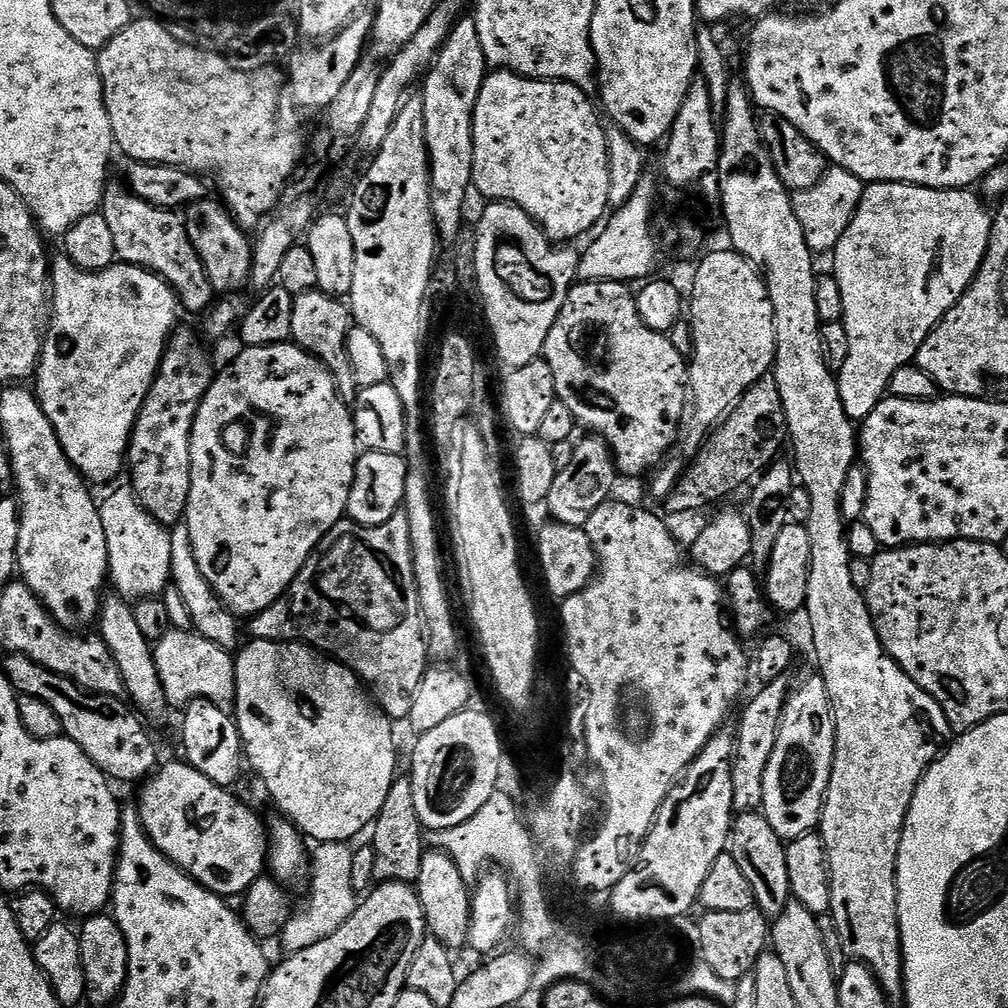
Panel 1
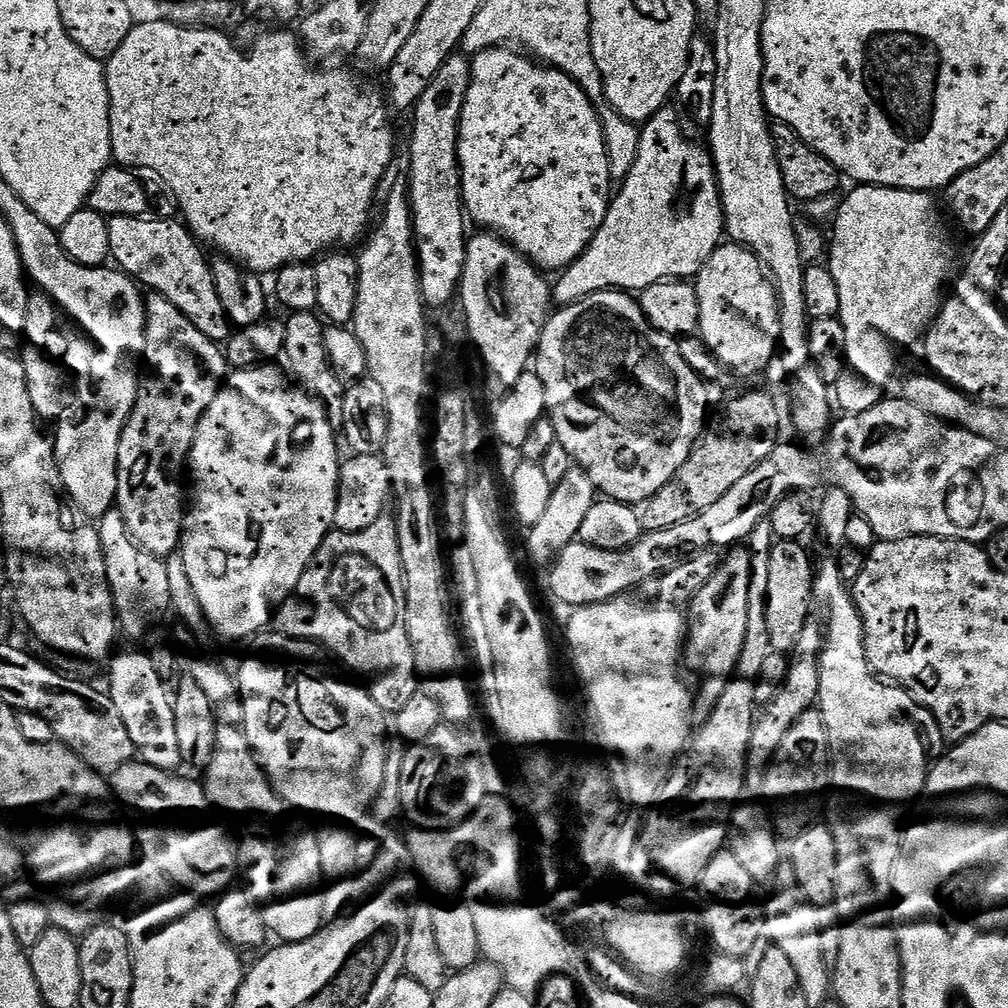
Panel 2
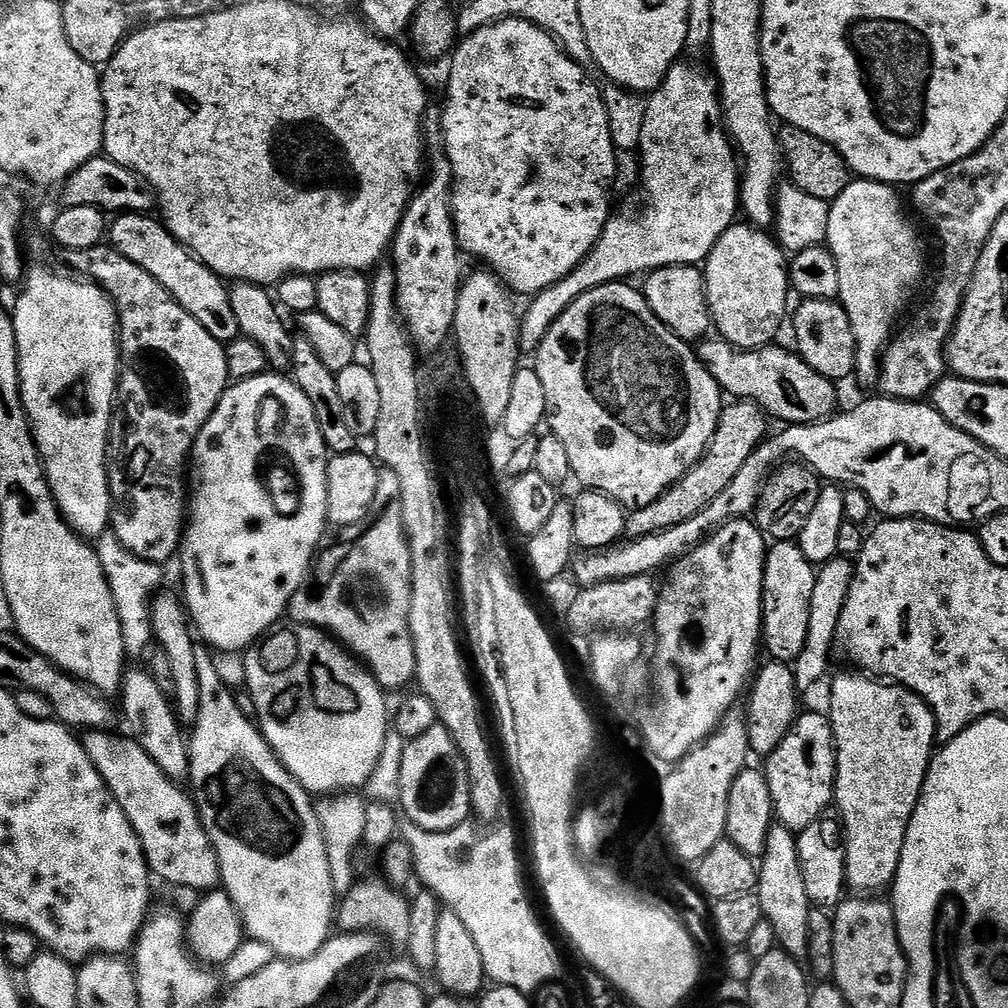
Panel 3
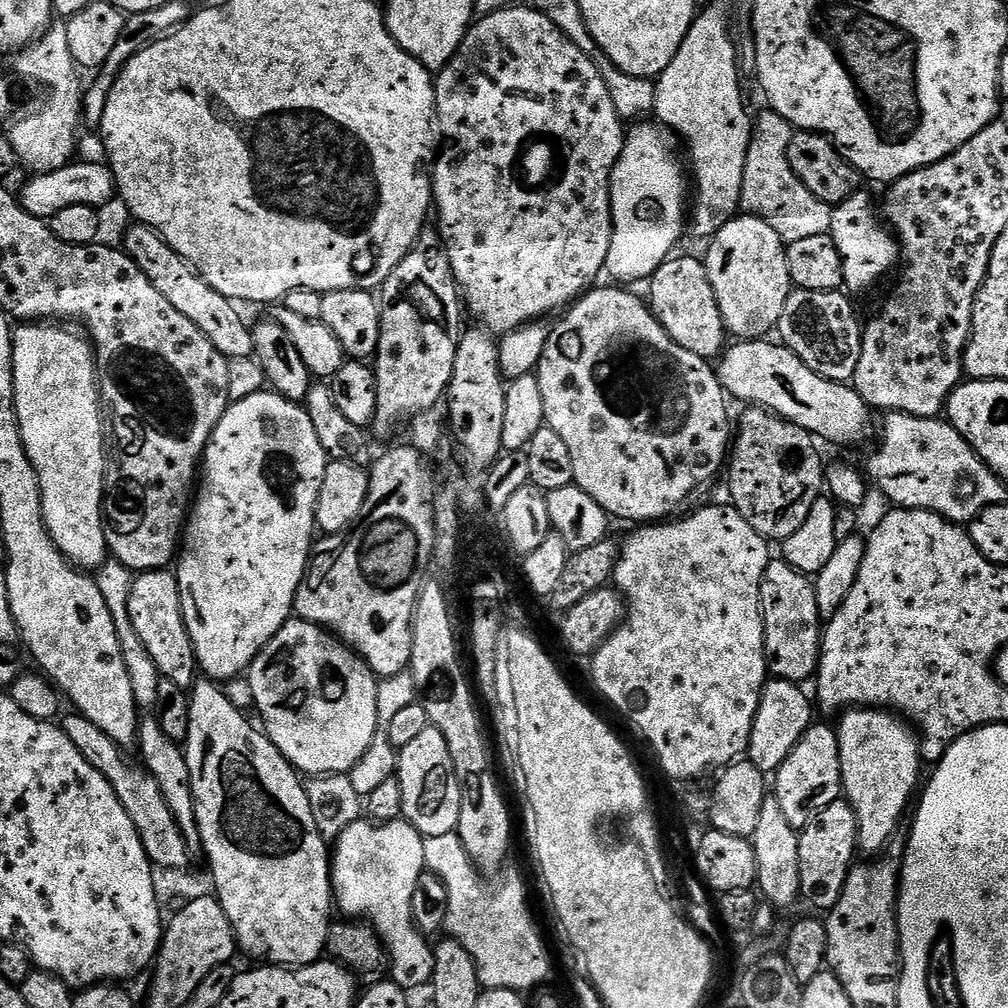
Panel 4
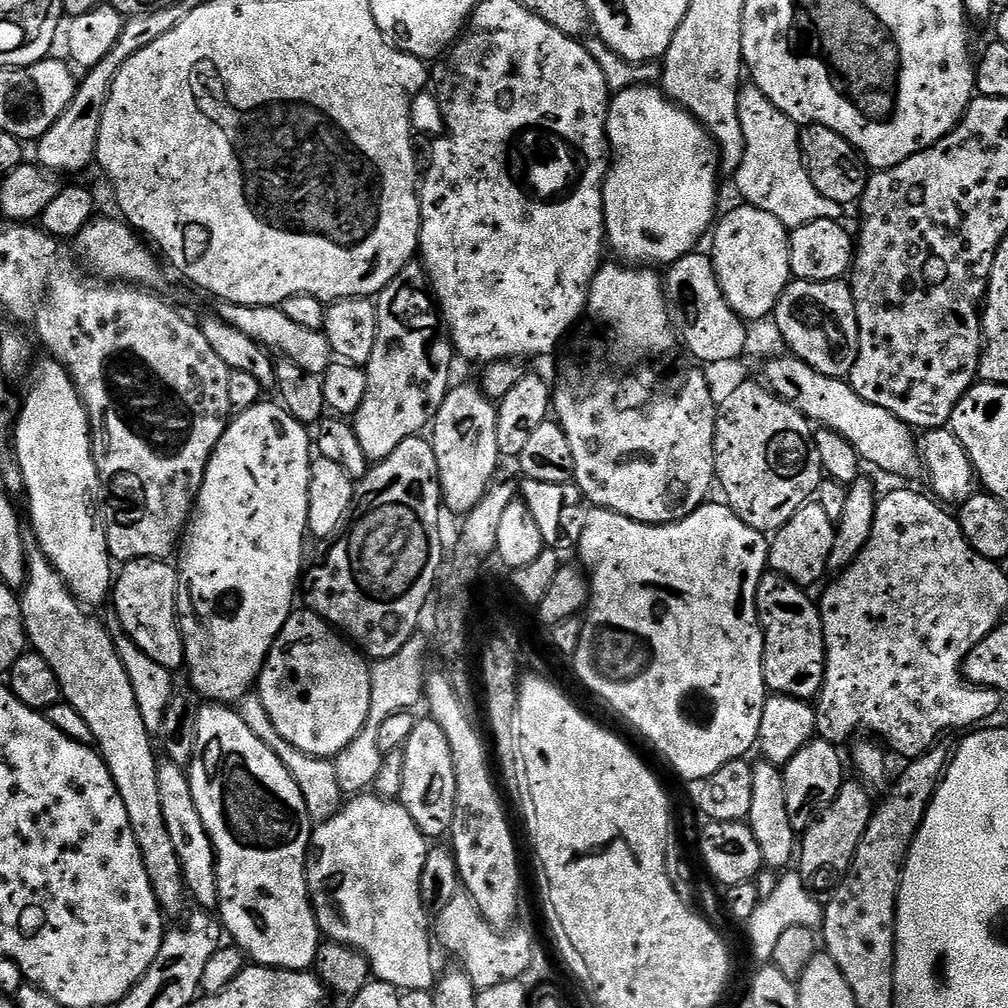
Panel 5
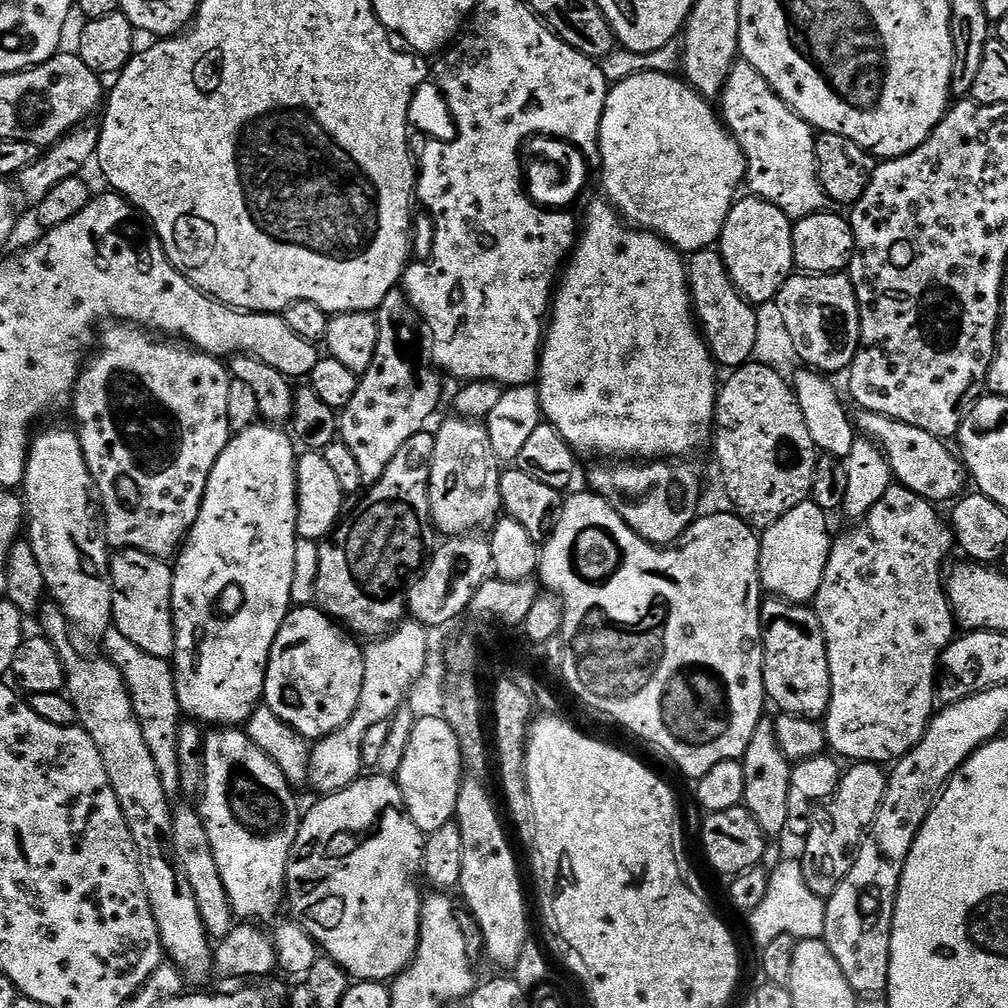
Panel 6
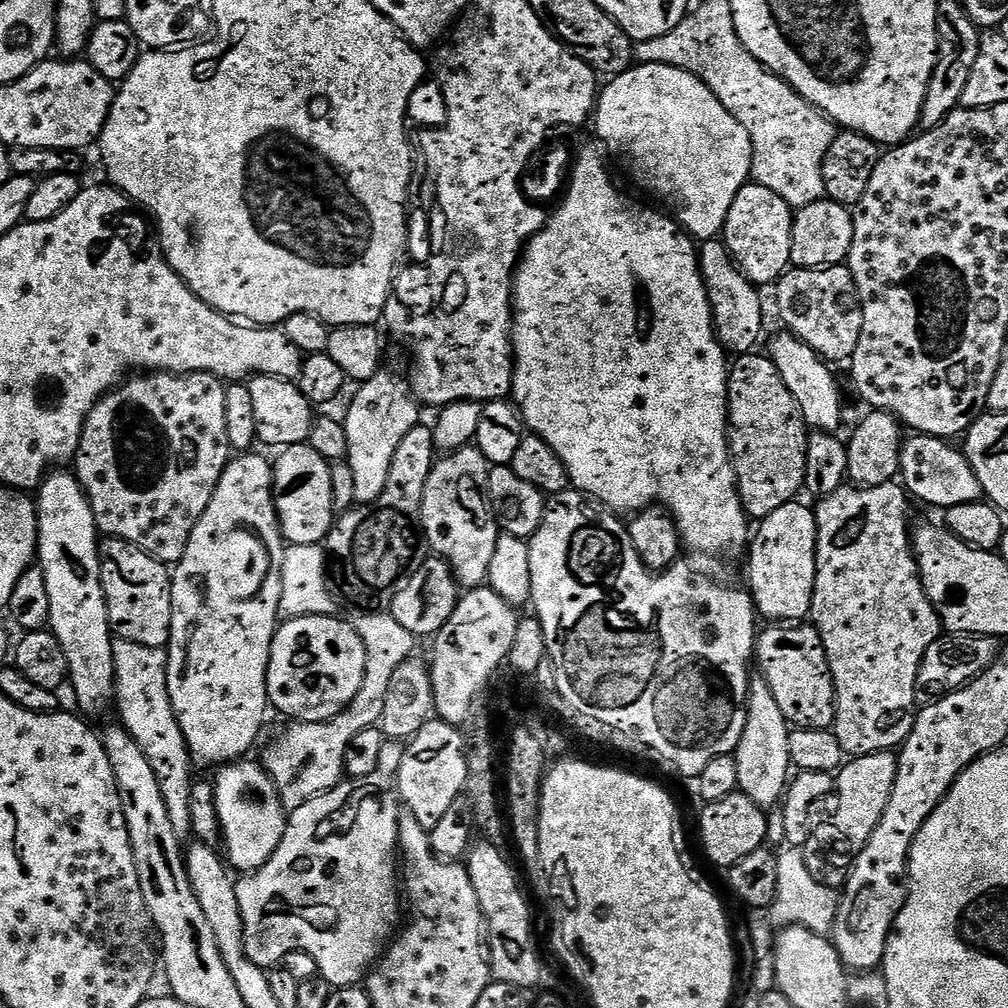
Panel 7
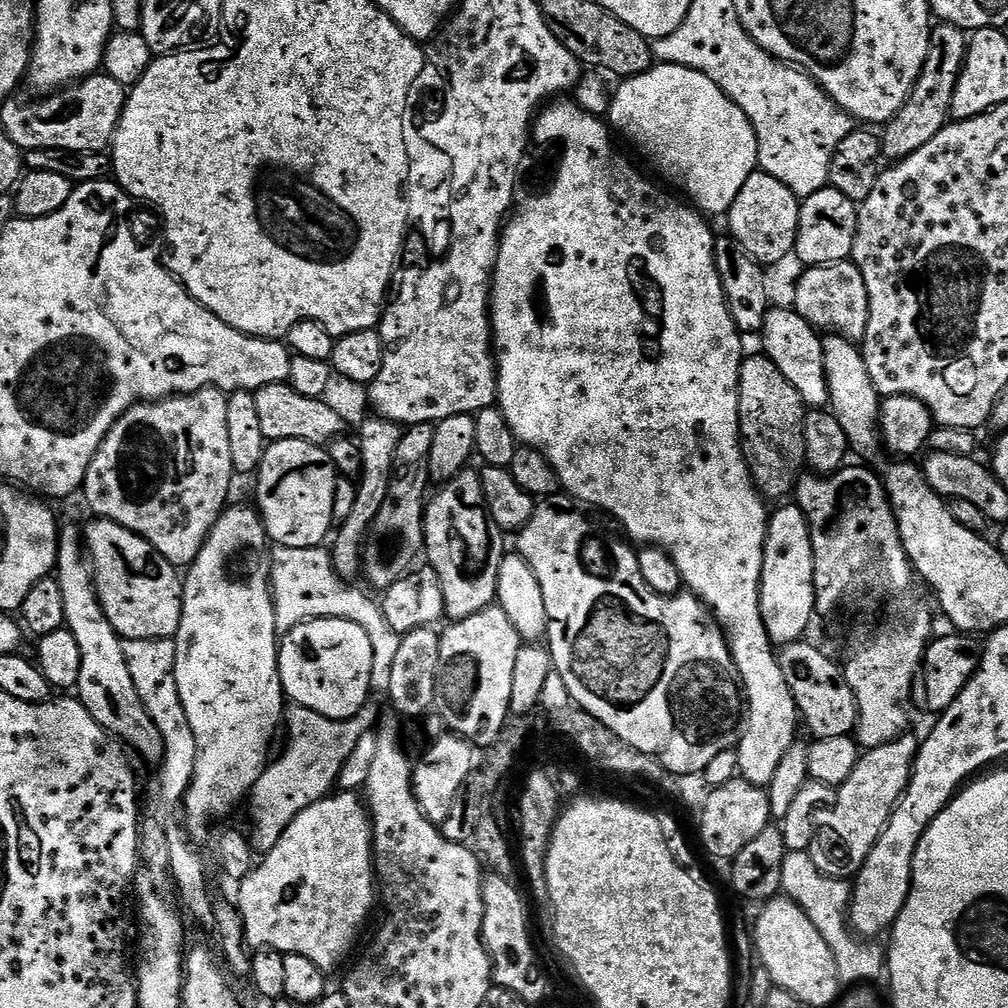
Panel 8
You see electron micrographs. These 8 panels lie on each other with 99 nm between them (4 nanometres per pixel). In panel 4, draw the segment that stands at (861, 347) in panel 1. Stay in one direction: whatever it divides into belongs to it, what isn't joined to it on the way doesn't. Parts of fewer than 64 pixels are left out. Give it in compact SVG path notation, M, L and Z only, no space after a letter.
M865 191L856 192L846 202L833 207L830 237L838 248L843 264L843 285L854 292L870 289L884 274L888 273L899 261L899 245L889 229L883 224L865 195Z

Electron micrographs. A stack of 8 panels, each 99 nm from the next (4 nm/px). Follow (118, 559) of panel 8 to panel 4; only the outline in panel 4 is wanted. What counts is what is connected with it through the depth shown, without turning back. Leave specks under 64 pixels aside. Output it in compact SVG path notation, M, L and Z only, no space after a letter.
M175 571L139 573L132 581L128 609L134 632L142 638L142 646L146 646L150 658L154 658L154 666L158 666L161 677L176 682L185 690L191 689L198 676L198 665L182 614L182 598Z

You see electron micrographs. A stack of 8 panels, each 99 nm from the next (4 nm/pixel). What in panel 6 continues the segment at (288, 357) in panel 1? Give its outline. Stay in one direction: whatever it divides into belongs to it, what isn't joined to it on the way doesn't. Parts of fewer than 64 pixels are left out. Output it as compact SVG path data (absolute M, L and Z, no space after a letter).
M257 422L251 428L235 433L228 441L226 450L222 450L218 462L214 462L214 470L210 470L210 482L206 482L206 494L202 498L198 518L188 532L186 543L175 557L172 573L172 621L174 622L176 645L170 663L181 713L201 725L244 726L261 703L268 673L268 659L272 653L274 642L278 638L278 630L293 607L290 586L294 586L294 550L298 539L296 534L296 519L298 518L297 459L297 445L294 443L293 437L283 427L273 426L267 422Z

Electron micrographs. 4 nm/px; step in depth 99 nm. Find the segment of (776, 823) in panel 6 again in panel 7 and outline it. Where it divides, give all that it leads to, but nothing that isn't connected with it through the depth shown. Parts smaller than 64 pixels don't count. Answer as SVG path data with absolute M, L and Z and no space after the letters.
M763 678L753 679L748 693L748 721L734 755L738 762L739 791L744 792L746 798L750 798L750 802L754 802L759 808L765 810L775 809L783 801L785 792L788 791L790 773L794 768L790 758L789 731L788 719L782 714L782 709L778 707L778 702L774 702L774 694L770 694L768 683Z

